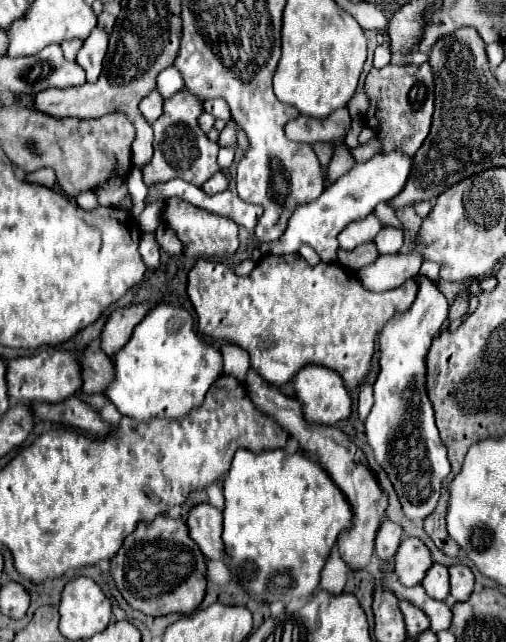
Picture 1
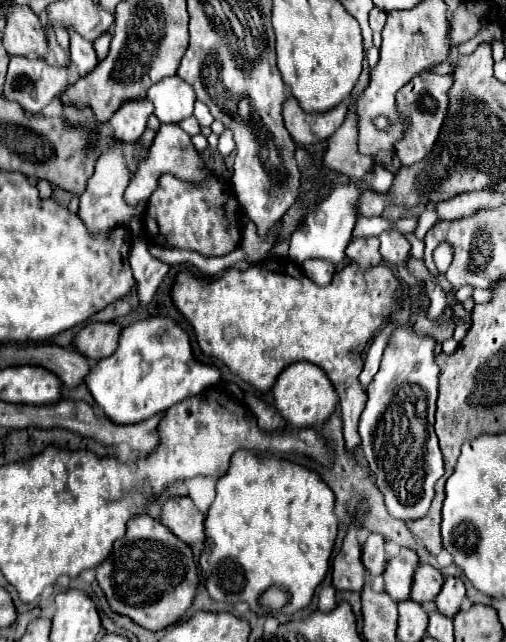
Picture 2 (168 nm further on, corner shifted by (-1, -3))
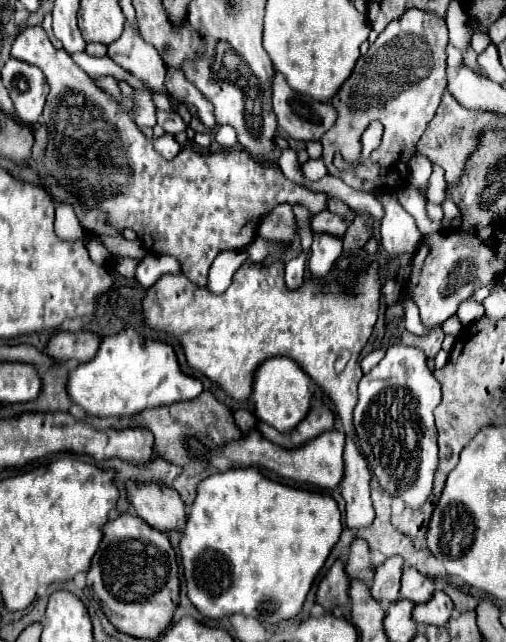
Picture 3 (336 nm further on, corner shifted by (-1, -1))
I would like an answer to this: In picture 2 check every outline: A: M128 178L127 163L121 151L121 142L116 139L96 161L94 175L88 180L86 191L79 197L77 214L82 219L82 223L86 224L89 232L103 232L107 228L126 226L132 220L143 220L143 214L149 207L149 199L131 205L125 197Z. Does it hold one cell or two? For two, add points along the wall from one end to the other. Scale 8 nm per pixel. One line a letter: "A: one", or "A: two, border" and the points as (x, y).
A: one

